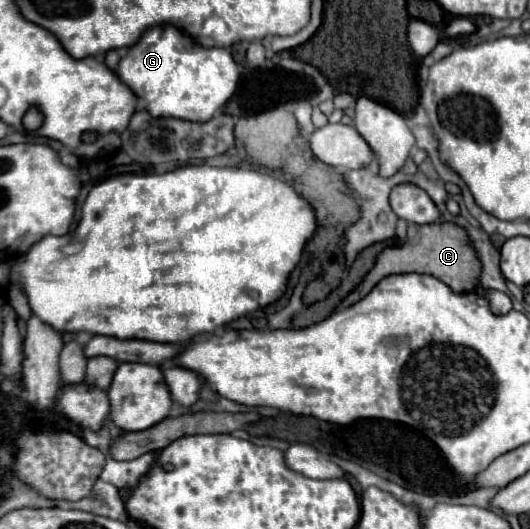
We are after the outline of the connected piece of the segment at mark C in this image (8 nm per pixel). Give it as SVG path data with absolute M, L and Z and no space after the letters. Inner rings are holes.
M431 223L431 225L409 225L407 243L401 247L385 249L379 257L375 267L369 271L369 275L363 279L363 283L349 293L339 309L351 307L359 299L363 299L383 277L397 275L397 273L425 273L441 279L447 283L453 291L475 291L479 285L481 275L481 261L477 257L477 251L467 235L467 231L455 223Z

